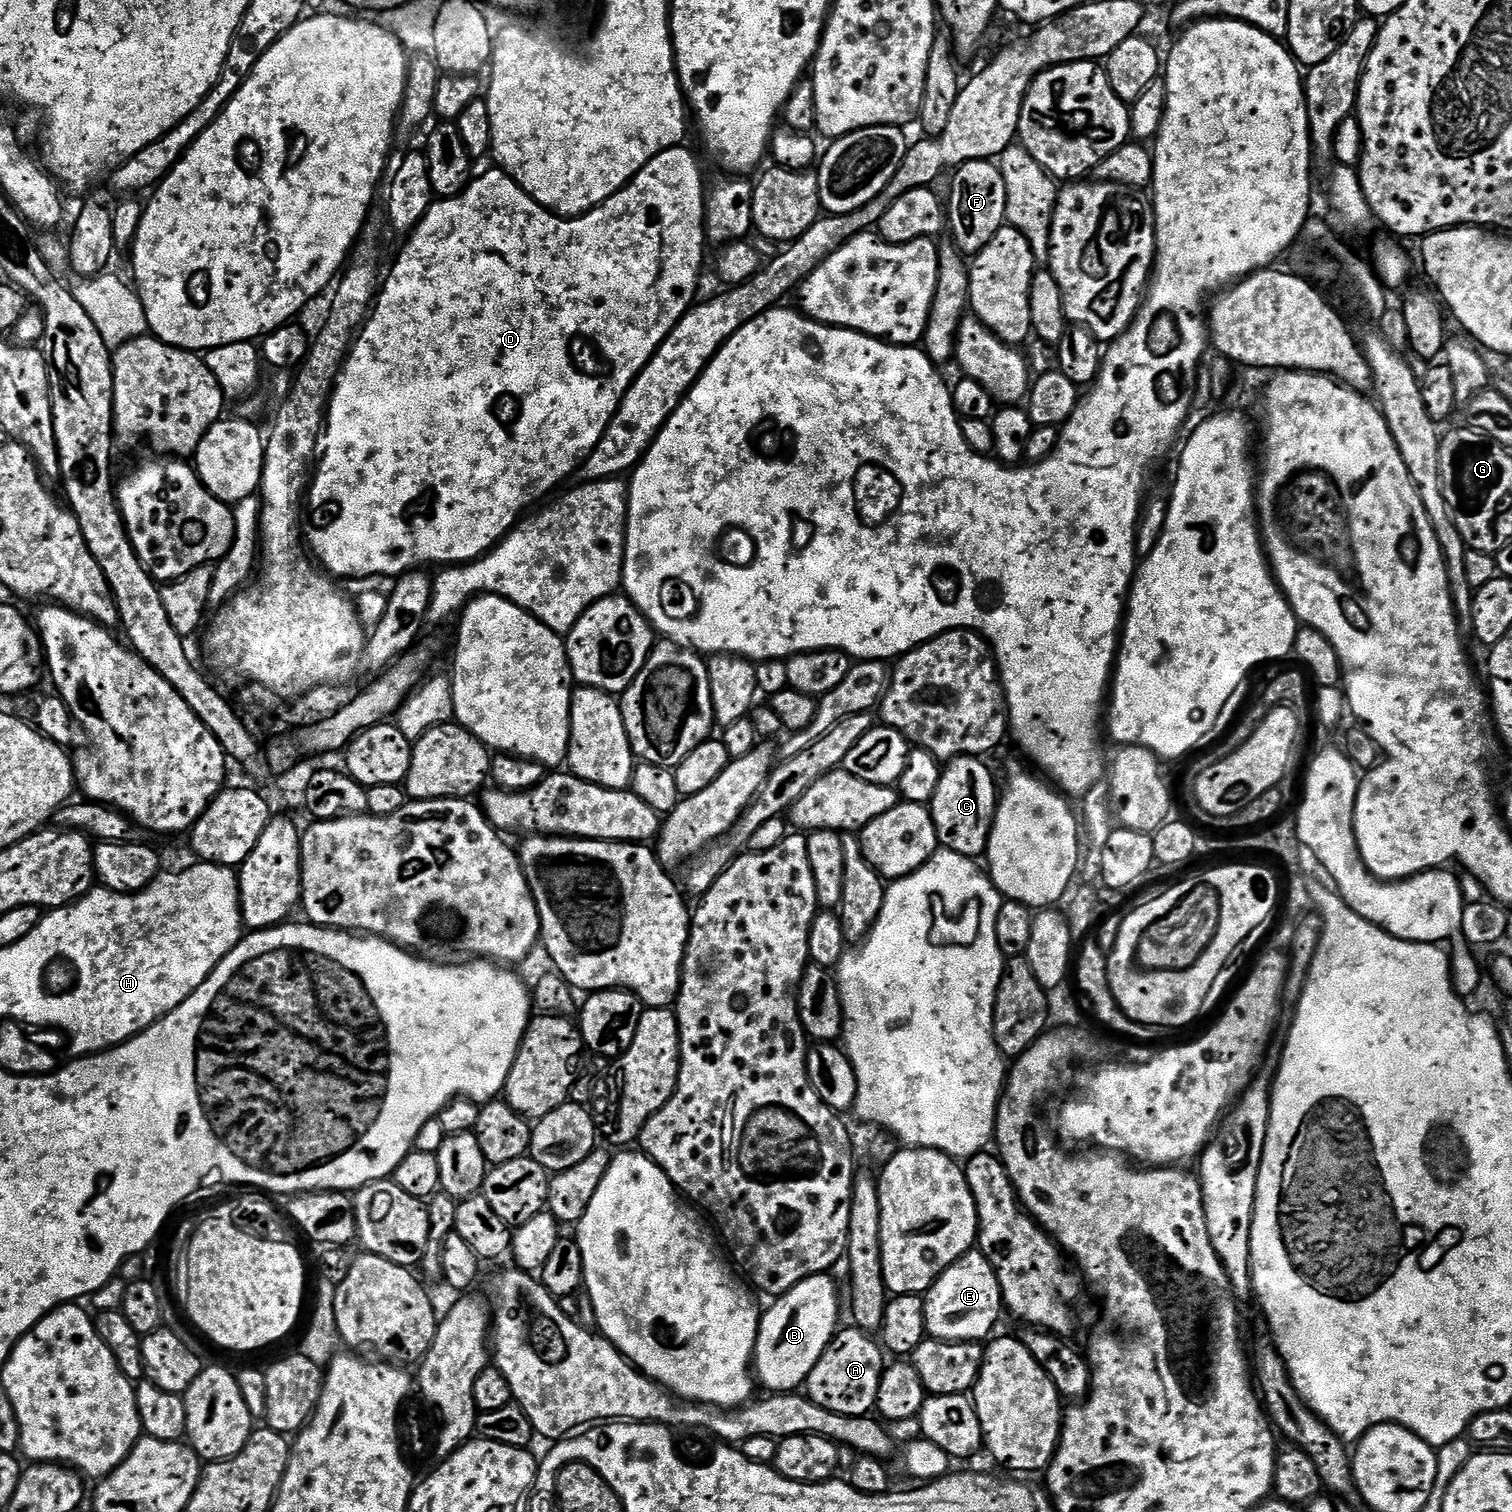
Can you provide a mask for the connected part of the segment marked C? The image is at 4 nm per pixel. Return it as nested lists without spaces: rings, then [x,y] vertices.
[[[958,756],[947,761],[941,771],[938,790],[934,790],[930,801],[941,849],[973,858],[983,857],[987,853],[988,839],[996,817],[998,780],[996,784],[991,770],[984,763],[979,756]]]

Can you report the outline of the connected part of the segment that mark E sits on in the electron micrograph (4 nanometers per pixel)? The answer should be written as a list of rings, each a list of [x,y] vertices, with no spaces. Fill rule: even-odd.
[[[978,1250],[967,1252],[940,1275],[924,1296],[926,1333],[933,1340],[984,1342],[1000,1320],[1002,1297],[990,1262]]]

